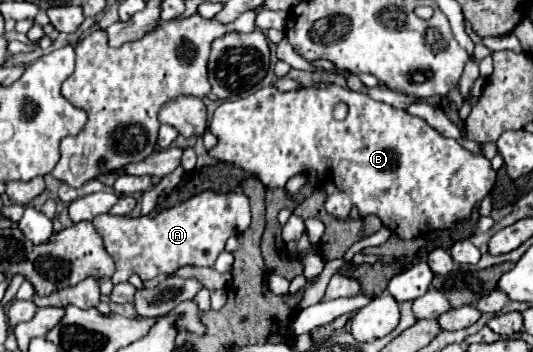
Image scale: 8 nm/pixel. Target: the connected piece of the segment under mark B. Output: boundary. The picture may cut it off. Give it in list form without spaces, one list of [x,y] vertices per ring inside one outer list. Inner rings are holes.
[[[336,84],[304,88],[298,92],[278,92],[274,86],[266,86],[246,98],[222,102],[212,116],[210,132],[218,138],[216,146],[208,150],[212,158],[258,174],[268,188],[284,188],[292,176],[310,168],[318,174],[318,180],[328,194],[328,214],[348,218],[350,206],[356,206],[360,216],[378,216],[386,228],[404,240],[418,238],[430,230],[448,228],[456,220],[466,220],[474,206],[490,194],[496,182],[496,172],[486,156],[472,154],[456,140],[442,136],[422,118],[410,116],[406,110],[396,110],[362,92],[344,90]],[[338,102],[348,104],[348,116],[344,120],[334,120],[332,110]]]

